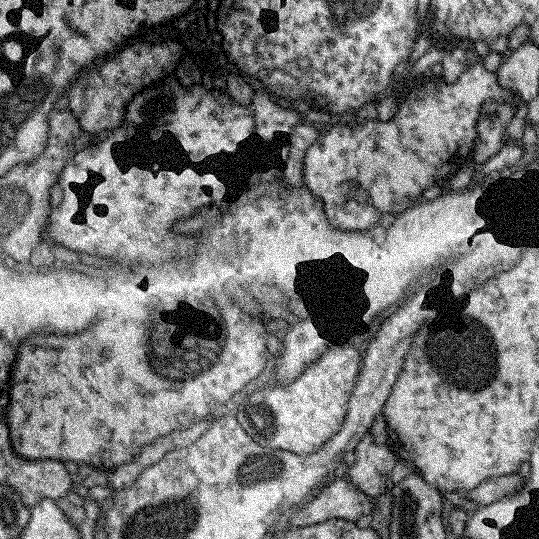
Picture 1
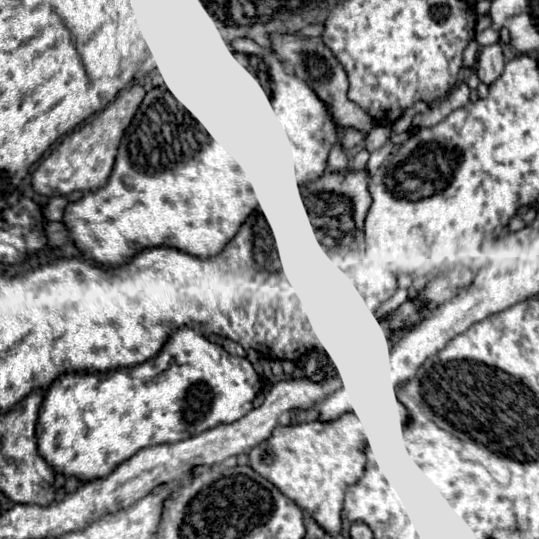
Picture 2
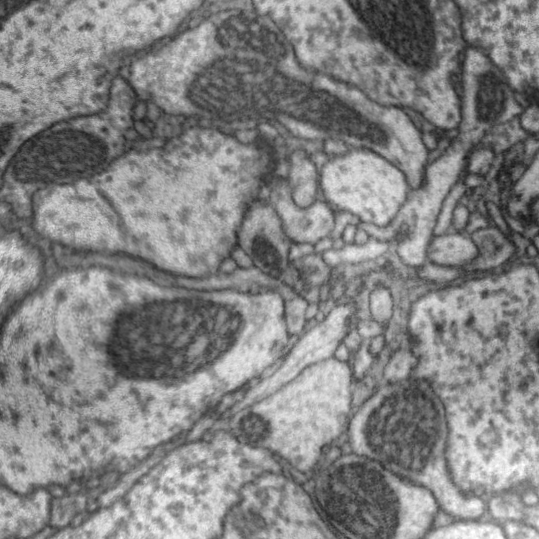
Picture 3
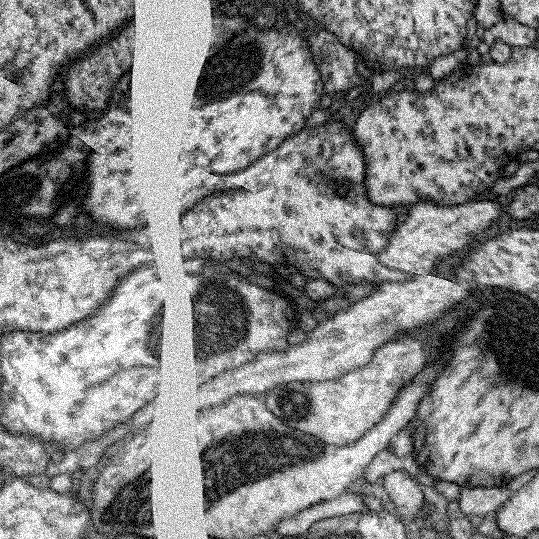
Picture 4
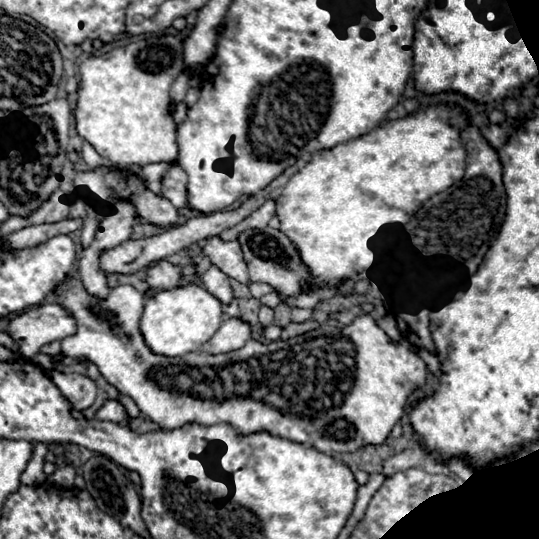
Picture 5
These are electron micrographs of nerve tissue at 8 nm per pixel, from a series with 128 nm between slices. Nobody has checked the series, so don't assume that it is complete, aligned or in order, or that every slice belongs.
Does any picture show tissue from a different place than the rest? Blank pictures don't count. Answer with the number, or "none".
none

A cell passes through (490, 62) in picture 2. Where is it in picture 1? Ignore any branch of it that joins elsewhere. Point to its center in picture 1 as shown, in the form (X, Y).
(455, 64)

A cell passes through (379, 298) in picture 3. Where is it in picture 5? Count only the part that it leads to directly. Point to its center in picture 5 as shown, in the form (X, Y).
(132, 256)

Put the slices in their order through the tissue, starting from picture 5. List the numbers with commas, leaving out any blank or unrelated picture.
5, 3, 1, 4, 2

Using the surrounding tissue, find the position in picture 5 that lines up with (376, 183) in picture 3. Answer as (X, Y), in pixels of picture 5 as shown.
(168, 333)

